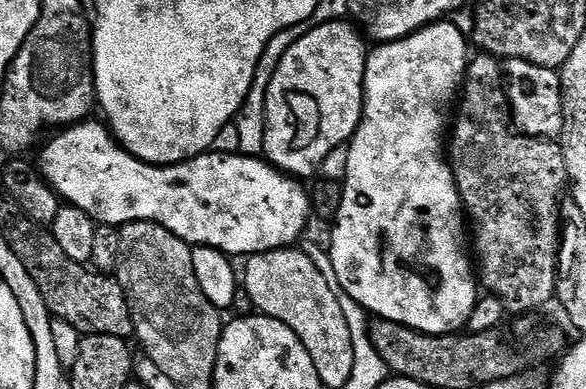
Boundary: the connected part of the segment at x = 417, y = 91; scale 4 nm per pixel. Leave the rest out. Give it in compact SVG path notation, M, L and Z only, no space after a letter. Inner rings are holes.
M438 21L427 27L420 27L406 39L397 39L393 43L382 43L368 52L365 61L365 108L357 131L347 144L349 156L347 157L347 173L343 182L345 188L343 205L332 224L332 227L334 226L333 244L329 247L329 259L333 262L331 275L342 292L350 294L359 305L367 310L370 316L402 323L428 335L452 335L460 332L468 324L479 298L479 279L475 274L475 263L471 258L470 248L467 246L467 219L461 206L461 194L457 191L453 168L449 166L446 156L442 154L443 136L447 131L445 110L449 106L450 108L454 106L464 84L465 69L471 58L466 32L464 35L455 24L449 22L453 21Z

